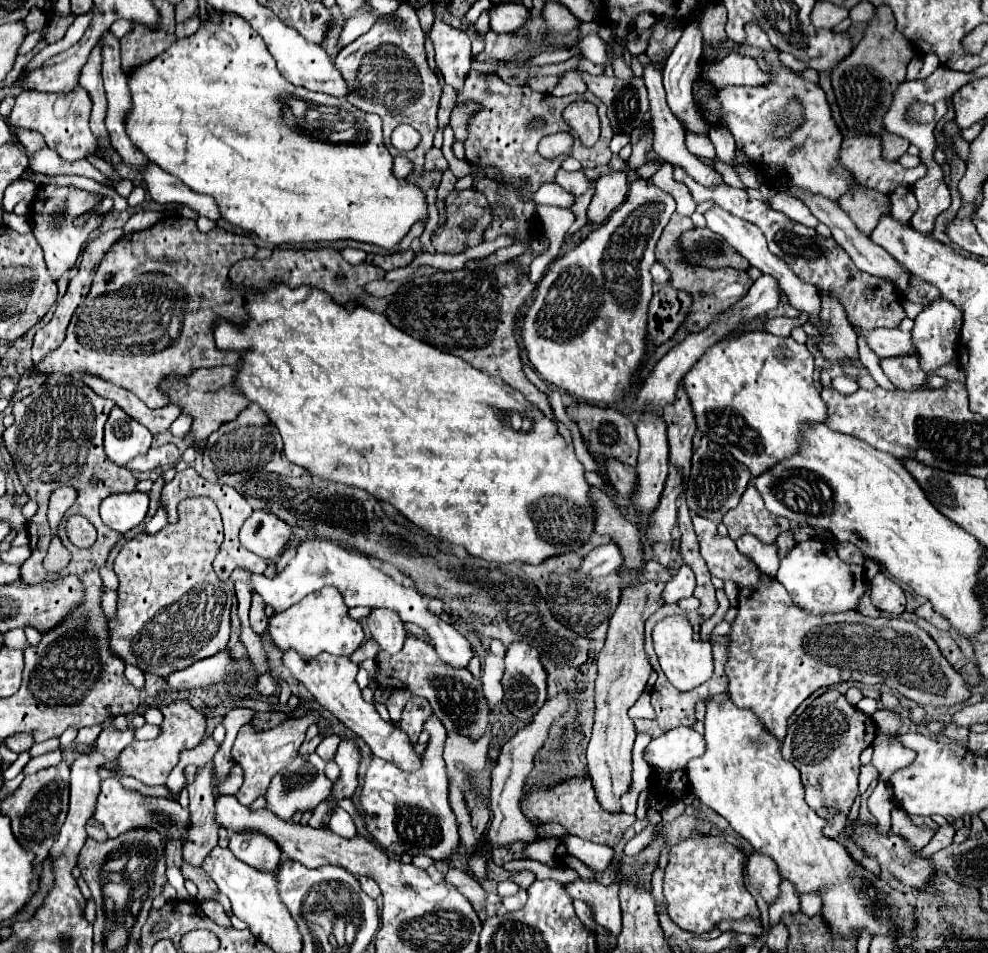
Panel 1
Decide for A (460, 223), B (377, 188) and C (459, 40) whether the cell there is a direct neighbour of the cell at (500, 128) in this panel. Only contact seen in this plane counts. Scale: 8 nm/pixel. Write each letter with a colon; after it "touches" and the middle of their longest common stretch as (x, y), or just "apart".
A: touches (489, 206)
B: apart
C: touches (464, 81)

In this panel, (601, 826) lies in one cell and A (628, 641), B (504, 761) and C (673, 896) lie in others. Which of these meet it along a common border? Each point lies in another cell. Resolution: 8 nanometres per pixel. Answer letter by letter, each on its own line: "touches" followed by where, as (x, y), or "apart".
A: touches (597, 799)
B: touches (523, 811)
C: apart

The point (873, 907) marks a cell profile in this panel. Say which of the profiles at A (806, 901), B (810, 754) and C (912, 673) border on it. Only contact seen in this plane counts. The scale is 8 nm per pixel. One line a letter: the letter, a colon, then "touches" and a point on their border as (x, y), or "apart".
A: touches (818, 894)
B: touches (787, 759)
C: touches (757, 716)

